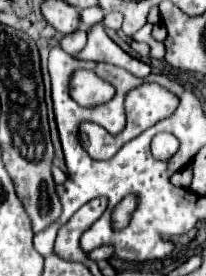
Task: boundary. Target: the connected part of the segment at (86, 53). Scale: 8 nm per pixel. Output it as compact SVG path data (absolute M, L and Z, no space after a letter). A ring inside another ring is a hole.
M96 23L88 29L88 41L86 47L76 53L74 57L78 59L92 59L92 61L108 61L112 65L124 67L130 73L134 73L136 77L146 77L150 73L150 65L142 63L140 59L130 57L126 51L122 51L104 31L102 23Z

